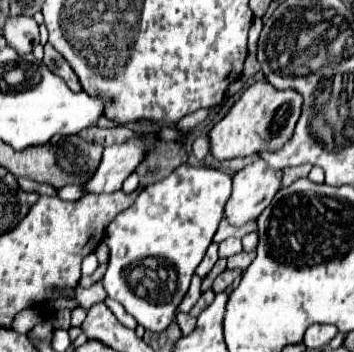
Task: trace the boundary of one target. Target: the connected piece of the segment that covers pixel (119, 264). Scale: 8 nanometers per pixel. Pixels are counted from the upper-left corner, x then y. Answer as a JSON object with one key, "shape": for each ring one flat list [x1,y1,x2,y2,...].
{"shape":[[183,163,169,177,141,191,137,201,105,229,105,243,111,255,103,287,145,329,163,333,175,319,195,267,201,263,223,219,223,205,229,195,231,177,225,171]]}

